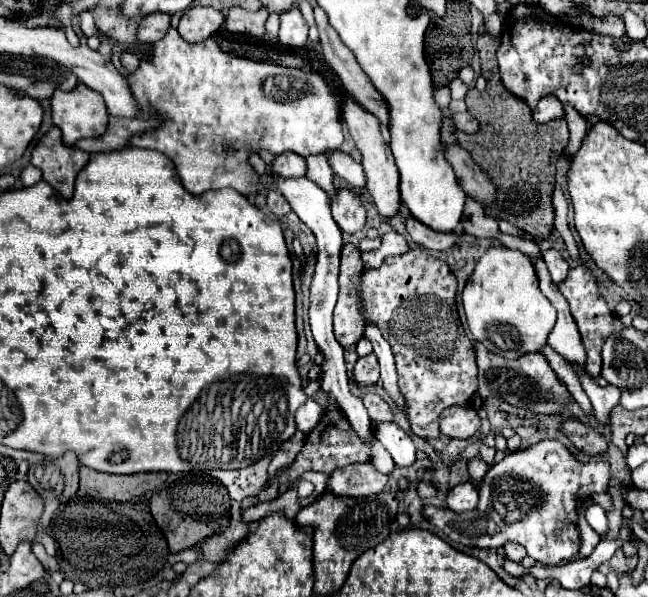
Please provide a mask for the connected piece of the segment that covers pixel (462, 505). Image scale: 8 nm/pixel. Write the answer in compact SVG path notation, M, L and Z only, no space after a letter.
M470 481L460 483L454 489L450 489L448 509L456 511L456 513L462 513L462 511L476 509L476 505L478 505L478 489Z

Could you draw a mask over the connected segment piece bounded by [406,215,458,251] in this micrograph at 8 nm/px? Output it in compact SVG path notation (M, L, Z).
M412 215L406 217L406 231L418 245L432 249L432 251L444 251L444 249L452 247L454 243L458 243L456 233L436 233L432 229L428 229L426 225L422 225L420 221L416 221Z

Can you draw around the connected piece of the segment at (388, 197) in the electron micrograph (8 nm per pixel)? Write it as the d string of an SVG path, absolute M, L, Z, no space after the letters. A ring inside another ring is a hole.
M342 91L342 121L348 125L348 131L356 143L356 147L362 153L362 167L366 173L366 189L372 193L378 213L392 217L398 211L398 203L400 203L400 191L398 191L398 169L392 157L390 147L384 143L382 135L380 135L380 121L376 121L376 117L372 117L372 113L368 113L366 109L360 109L360 105L356 105L356 101L352 101L352 97L348 97L348 91Z

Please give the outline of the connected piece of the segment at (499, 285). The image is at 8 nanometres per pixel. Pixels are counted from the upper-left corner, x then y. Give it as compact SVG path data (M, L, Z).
M490 247L482 255L462 291L462 303L474 339L504 359L540 351L556 321L556 309L538 289L530 257L508 247Z

